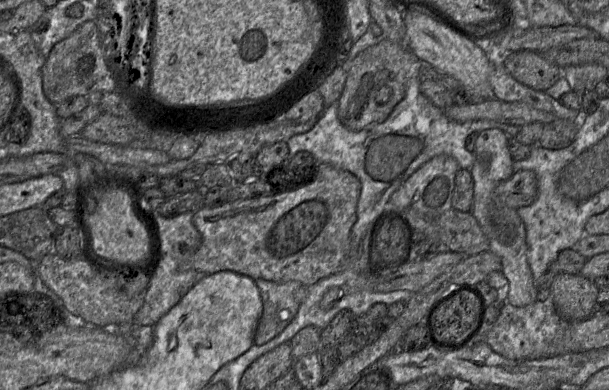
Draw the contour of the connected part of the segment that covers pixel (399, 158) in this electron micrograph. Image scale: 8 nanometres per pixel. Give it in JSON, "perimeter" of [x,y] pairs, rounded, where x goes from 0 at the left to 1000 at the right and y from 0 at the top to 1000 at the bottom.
{"perimeter":[[[688,195],[686,197],[678,197],[677,203],[672,205],[672,221],[670,221],[670,226],[667,231],[665,249],[650,269],[650,274],[647,277],[644,290],[639,295],[639,300],[627,315],[609,318],[609,321],[596,328],[591,336],[576,336],[576,333],[570,331],[568,326],[565,326],[562,321],[562,315],[558,313],[558,308],[555,305],[555,295],[553,295],[555,267],[553,264],[547,264],[547,267],[534,274],[532,285],[524,297],[524,308],[519,313],[519,318],[516,321],[516,326],[512,331],[509,331],[502,341],[494,341],[494,344],[483,346],[470,364],[471,374],[475,379],[475,395],[473,395],[475,403],[481,403],[486,392],[489,392],[493,387],[504,387],[504,390],[507,390],[507,392],[511,392],[514,397],[514,403],[519,410],[519,421],[539,421],[539,423],[545,423],[545,426],[553,428],[553,431],[560,431],[560,433],[570,436],[570,438],[580,444],[593,467],[593,490],[591,490],[591,503],[589,503],[589,510],[588,510],[588,521],[586,521],[586,564],[585,564],[583,574],[580,577],[580,582],[576,587],[576,605],[575,605],[576,626],[578,626],[578,641],[581,641],[581,682],[570,685],[568,690],[555,697],[558,703],[555,703],[552,708],[552,728],[558,728],[558,733],[563,731],[565,726],[568,726],[571,718],[575,718],[578,713],[585,713],[591,700],[603,700],[603,697],[589,697],[588,692],[583,690],[583,646],[588,644],[588,631],[589,631],[593,615],[596,613],[596,608],[604,595],[604,590],[611,587],[611,592],[614,592],[616,582],[619,579],[621,567],[627,556],[629,538],[632,538],[634,523],[639,515],[642,500],[688,428],[691,428],[695,421],[703,415],[711,403],[714,403],[718,397],[731,395],[731,397],[744,403],[752,415],[752,421],[754,421],[757,433],[772,436],[775,431],[777,421],[778,421],[778,413],[780,413],[780,395],[777,390],[768,387],[765,382],[765,354],[767,354],[767,349],[770,344],[787,341],[787,338],[790,338],[793,333],[805,331],[805,328],[818,328],[818,331],[824,333],[834,349],[834,354],[837,356],[837,354],[844,354],[847,349],[847,344],[851,341],[851,336],[854,333],[854,328],[856,328],[856,323],[851,323],[851,321],[823,315],[823,313],[818,313],[818,310],[810,310],[810,308],[801,308],[801,305],[787,305],[787,308],[765,310],[765,313],[750,313],[750,310],[741,308],[739,303],[736,303],[731,295],[729,282],[726,282],[721,274],[714,272],[703,251],[700,251],[691,238],[691,233],[690,233],[690,215],[691,215],[691,203],[690,203]]]}

